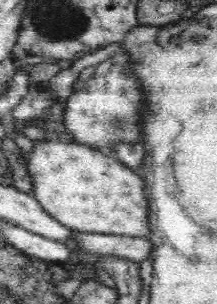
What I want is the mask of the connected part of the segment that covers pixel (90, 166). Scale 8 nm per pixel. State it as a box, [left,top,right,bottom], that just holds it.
[24,139,153,237]

